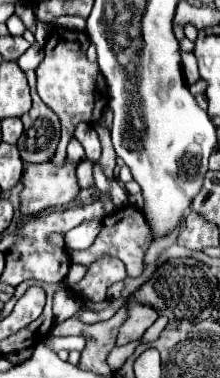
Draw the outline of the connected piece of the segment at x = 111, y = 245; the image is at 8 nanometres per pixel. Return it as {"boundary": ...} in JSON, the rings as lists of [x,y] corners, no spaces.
{"boundary":[[[125,205],[125,207],[117,207],[111,215],[105,217],[99,235],[97,235],[95,243],[89,249],[85,249],[85,251],[67,249],[67,255],[71,257],[73,263],[85,265],[85,267],[89,267],[93,261],[101,259],[103,255],[111,255],[111,257],[117,257],[117,259],[121,259],[125,263],[127,275],[141,275],[143,255],[149,249],[149,245],[151,245],[151,233],[149,233],[149,225],[145,221],[145,215],[137,207]]]}

